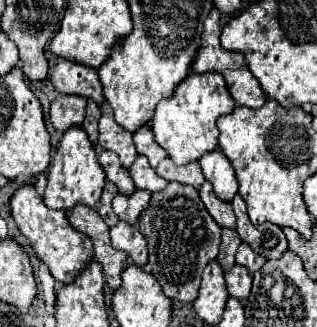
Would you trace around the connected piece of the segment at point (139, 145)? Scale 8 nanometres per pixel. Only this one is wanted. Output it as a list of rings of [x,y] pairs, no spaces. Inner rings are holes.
[[[142,126],[136,134],[134,134],[134,146],[136,146],[136,152],[146,156],[150,166],[156,168],[160,164],[160,160],[166,156],[166,152],[154,142],[154,136],[152,136],[152,130],[150,126]]]

